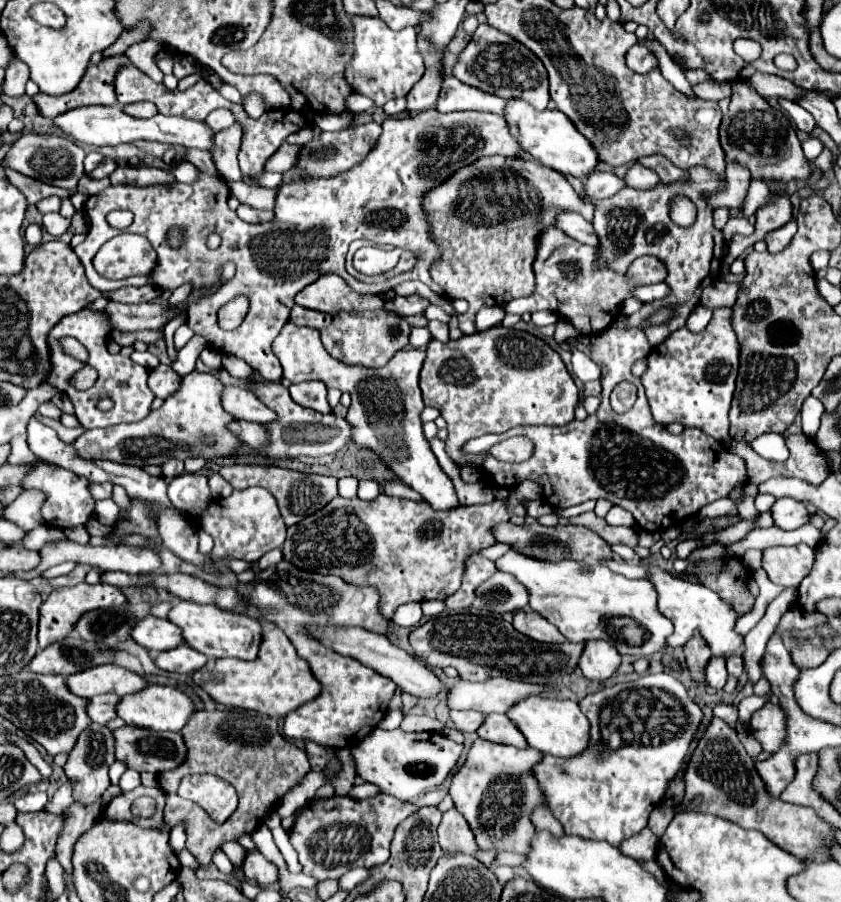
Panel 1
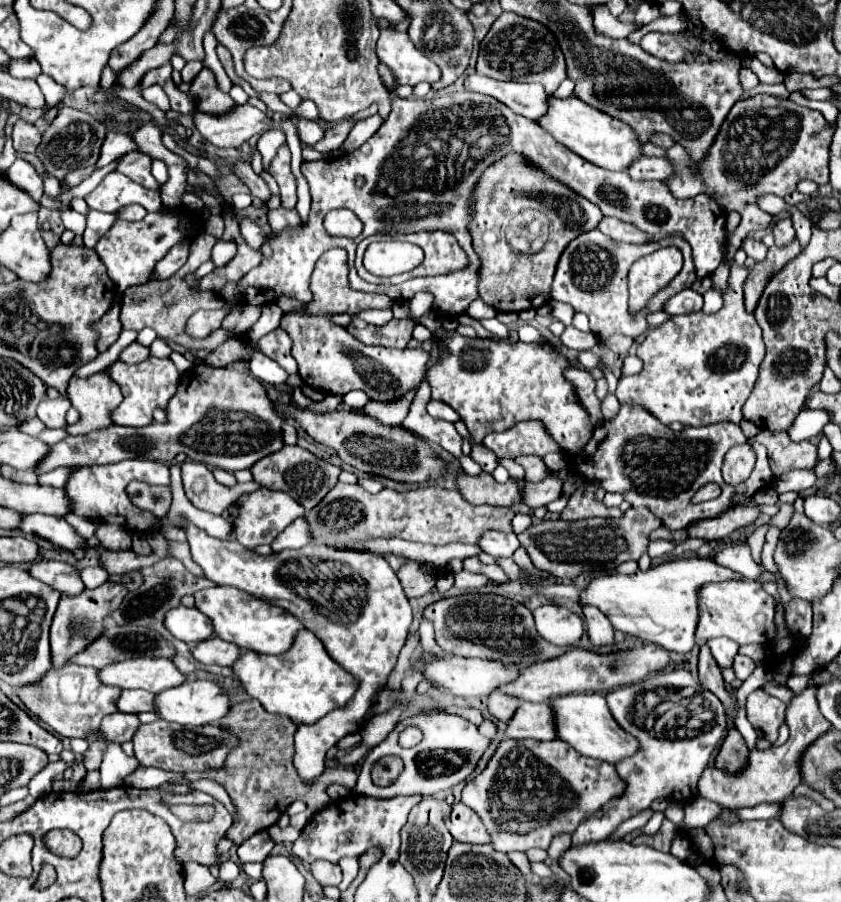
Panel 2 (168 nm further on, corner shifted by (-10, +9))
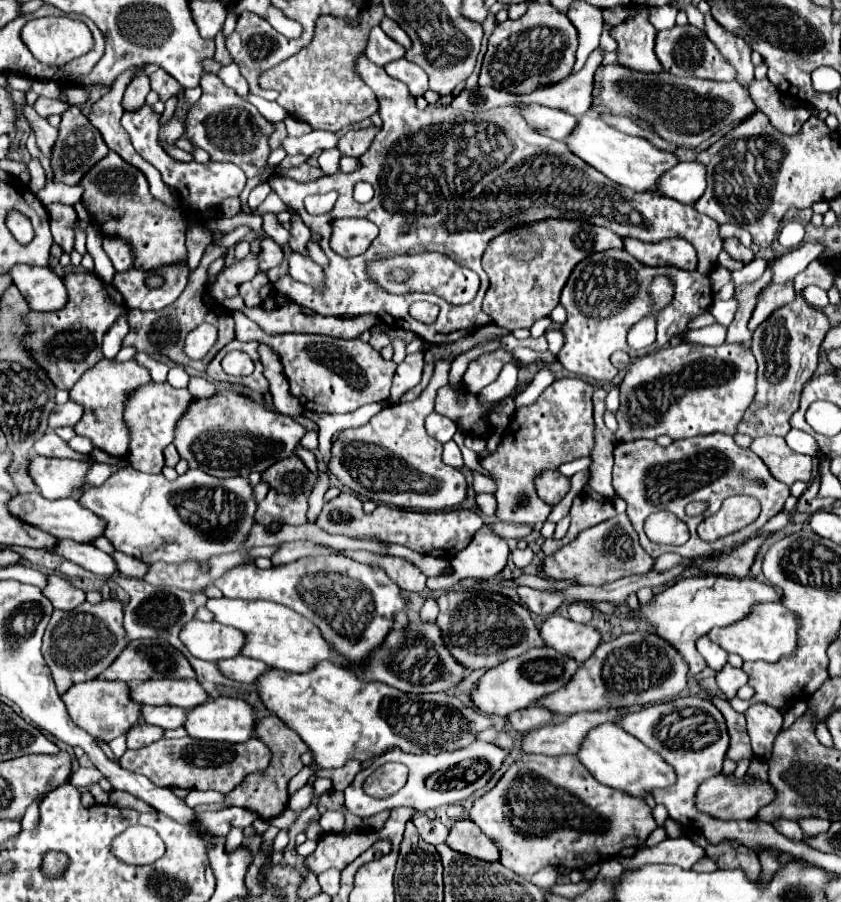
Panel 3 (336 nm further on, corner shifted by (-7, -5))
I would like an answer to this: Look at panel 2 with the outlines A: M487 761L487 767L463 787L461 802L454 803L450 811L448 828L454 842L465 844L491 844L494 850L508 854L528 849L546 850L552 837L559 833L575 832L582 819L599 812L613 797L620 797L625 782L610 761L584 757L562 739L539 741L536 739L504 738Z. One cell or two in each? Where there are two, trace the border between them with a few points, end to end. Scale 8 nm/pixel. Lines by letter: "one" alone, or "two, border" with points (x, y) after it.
A: two, border (461, 802), (466, 804), (479, 818), (489, 837), (490, 843)

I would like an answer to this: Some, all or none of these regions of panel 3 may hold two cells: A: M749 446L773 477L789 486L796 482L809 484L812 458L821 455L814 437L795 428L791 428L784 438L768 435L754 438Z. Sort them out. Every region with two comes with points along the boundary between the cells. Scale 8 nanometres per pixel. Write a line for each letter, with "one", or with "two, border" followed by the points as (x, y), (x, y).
A: two, border (783, 438), (791, 448), (800, 453), (807, 454), (811, 458)

